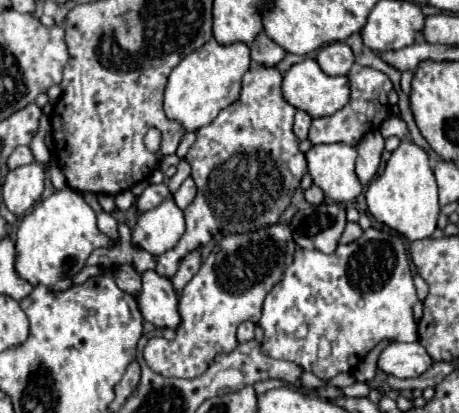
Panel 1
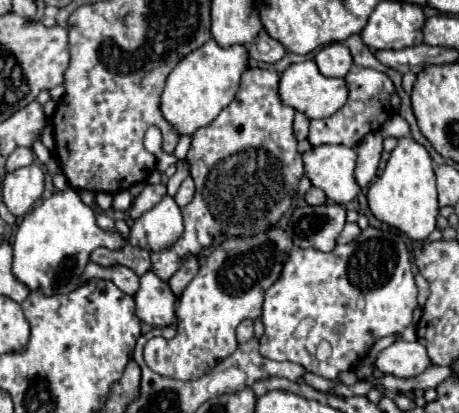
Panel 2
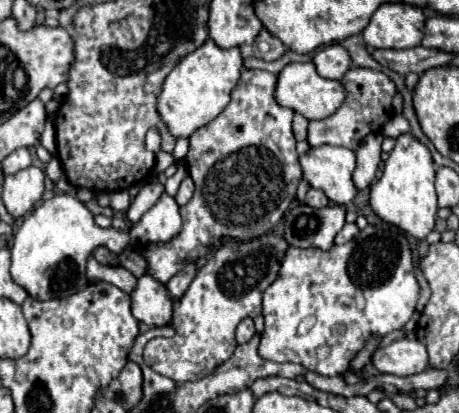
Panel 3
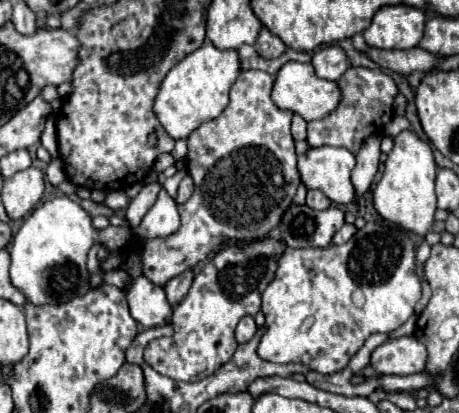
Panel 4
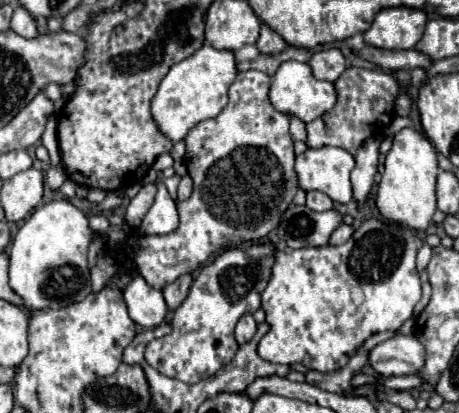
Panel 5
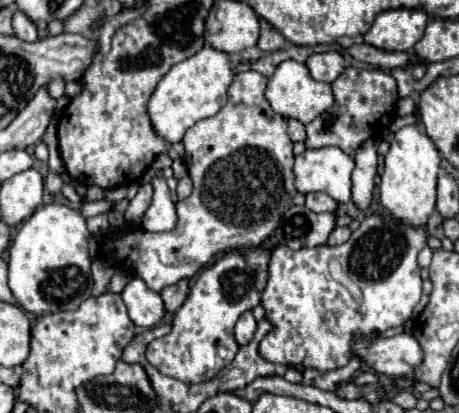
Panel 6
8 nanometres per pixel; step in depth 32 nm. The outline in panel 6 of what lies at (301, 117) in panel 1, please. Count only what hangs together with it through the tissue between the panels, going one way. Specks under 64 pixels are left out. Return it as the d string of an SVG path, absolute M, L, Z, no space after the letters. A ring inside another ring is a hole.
M288 120L288 136L292 142L304 142L306 138L304 124L300 124L298 120Z

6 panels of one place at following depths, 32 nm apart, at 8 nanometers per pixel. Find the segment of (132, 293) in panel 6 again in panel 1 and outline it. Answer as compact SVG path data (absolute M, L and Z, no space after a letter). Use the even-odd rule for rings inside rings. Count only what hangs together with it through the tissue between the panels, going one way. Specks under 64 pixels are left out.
M154 270L142 274L142 290L136 296L138 310L142 318L156 328L178 328L178 294L172 288L172 282Z

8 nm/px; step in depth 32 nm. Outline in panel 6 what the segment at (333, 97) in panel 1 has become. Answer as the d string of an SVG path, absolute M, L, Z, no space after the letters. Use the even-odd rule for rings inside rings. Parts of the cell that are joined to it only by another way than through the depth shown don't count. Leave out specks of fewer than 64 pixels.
M286 60L286 62L278 64L276 72L272 74L272 78L266 84L264 96L276 114L280 114L284 118L296 118L302 124L312 122L316 116L320 116L320 112L326 112L332 106L330 86L320 84L318 80L312 80L312 76L308 76L306 64L300 64L294 60Z

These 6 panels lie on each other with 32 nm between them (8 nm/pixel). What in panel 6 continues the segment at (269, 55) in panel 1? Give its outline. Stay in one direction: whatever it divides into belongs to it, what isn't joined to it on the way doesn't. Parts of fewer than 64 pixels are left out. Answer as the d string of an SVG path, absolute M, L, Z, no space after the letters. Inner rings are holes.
M260 18L260 40L258 40L258 48L262 52L276 52L284 44L286 44L286 38L272 24L268 24L264 18Z

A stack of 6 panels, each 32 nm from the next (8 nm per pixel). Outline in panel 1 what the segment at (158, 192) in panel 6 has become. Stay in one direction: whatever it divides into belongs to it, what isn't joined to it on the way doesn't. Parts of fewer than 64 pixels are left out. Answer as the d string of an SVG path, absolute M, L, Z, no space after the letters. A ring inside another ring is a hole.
M166 198L156 208L144 212L134 230L132 244L148 250L150 254L162 254L176 246L184 234L184 216L172 198Z

